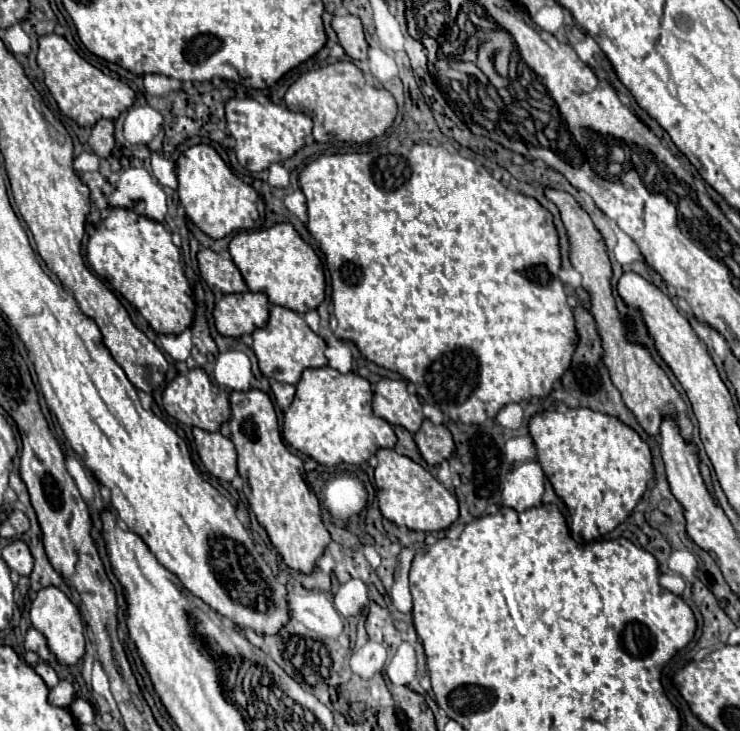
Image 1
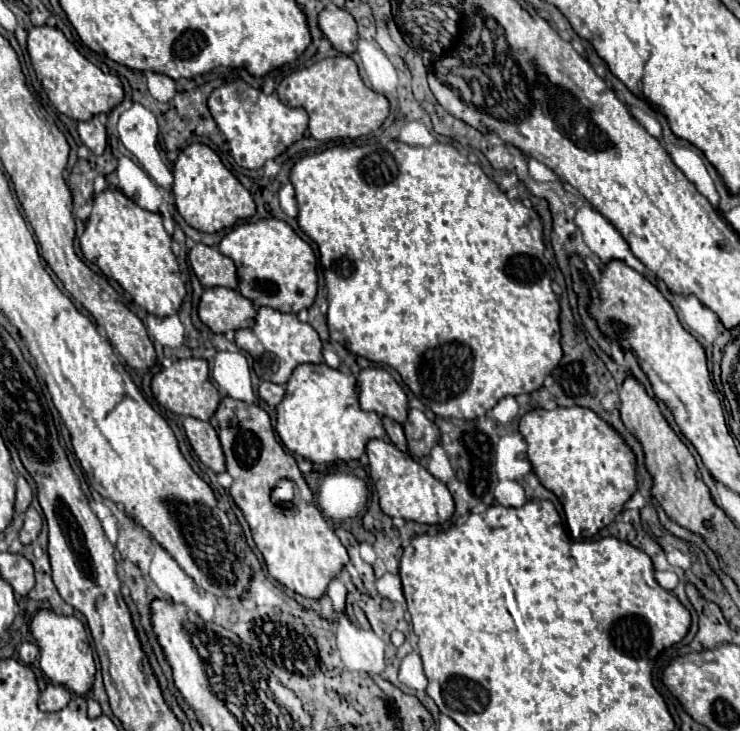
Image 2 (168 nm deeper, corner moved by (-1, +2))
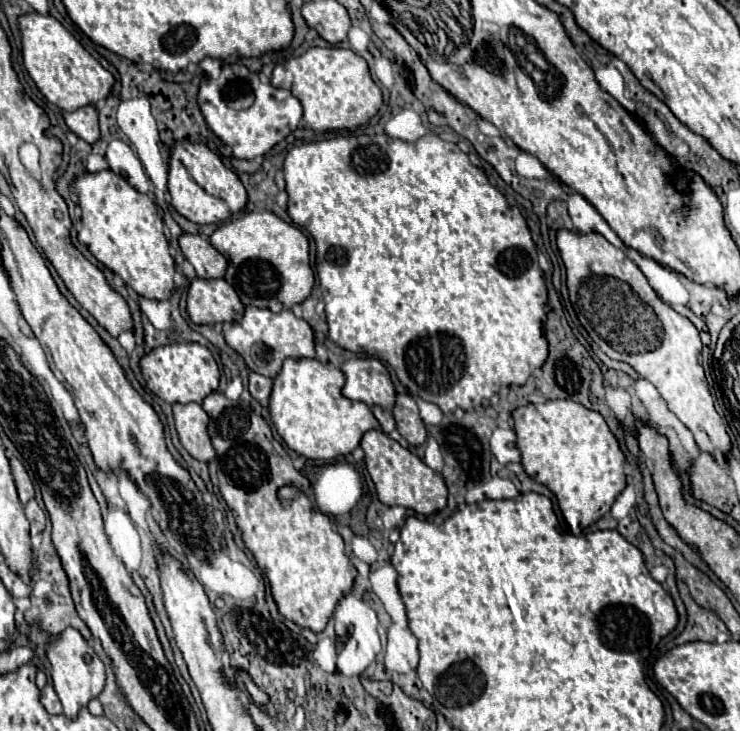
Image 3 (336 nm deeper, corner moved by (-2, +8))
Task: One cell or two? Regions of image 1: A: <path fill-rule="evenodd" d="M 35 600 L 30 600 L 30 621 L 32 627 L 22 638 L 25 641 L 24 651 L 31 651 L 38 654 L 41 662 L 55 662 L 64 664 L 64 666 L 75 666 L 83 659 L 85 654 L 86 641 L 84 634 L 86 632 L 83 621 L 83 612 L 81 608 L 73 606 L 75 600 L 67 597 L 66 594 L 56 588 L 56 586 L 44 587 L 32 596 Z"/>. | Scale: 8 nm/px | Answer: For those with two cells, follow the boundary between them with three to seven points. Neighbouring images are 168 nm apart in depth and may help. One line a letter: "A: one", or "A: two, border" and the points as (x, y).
A: two, border (32, 627), (42, 635), (46, 646), (55, 660)

